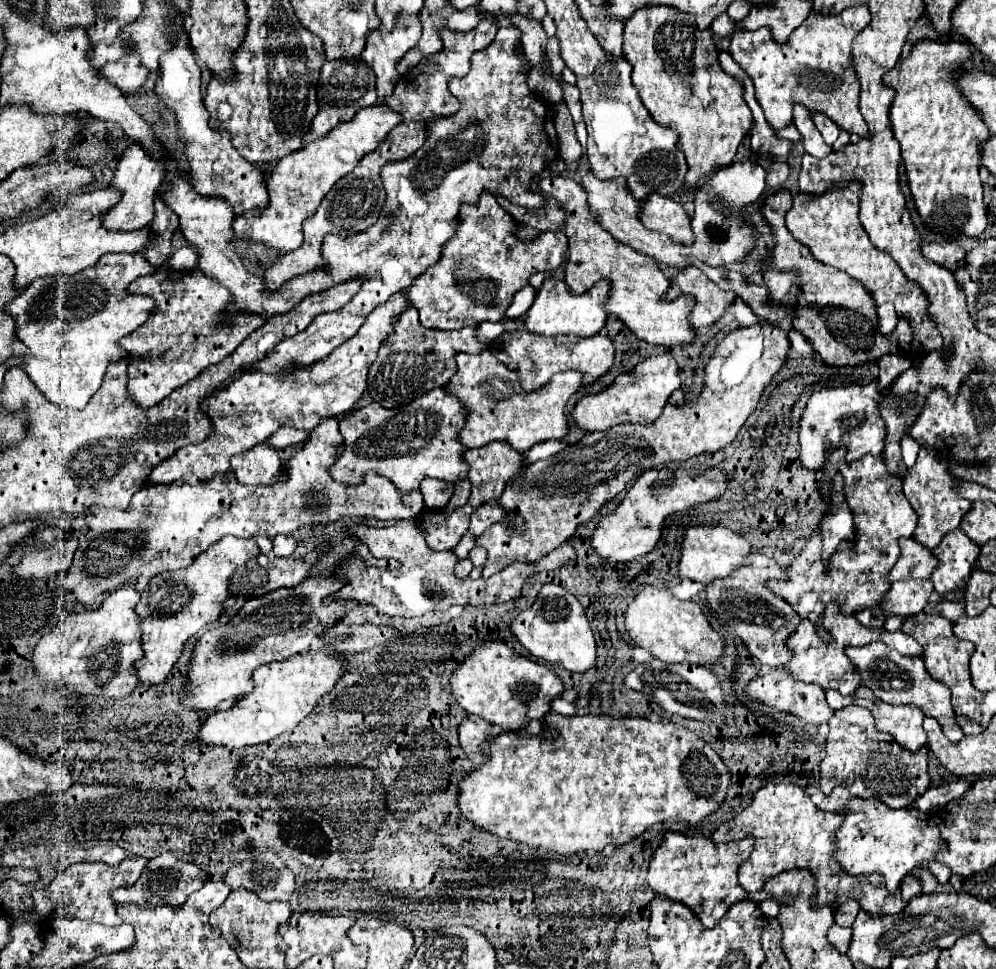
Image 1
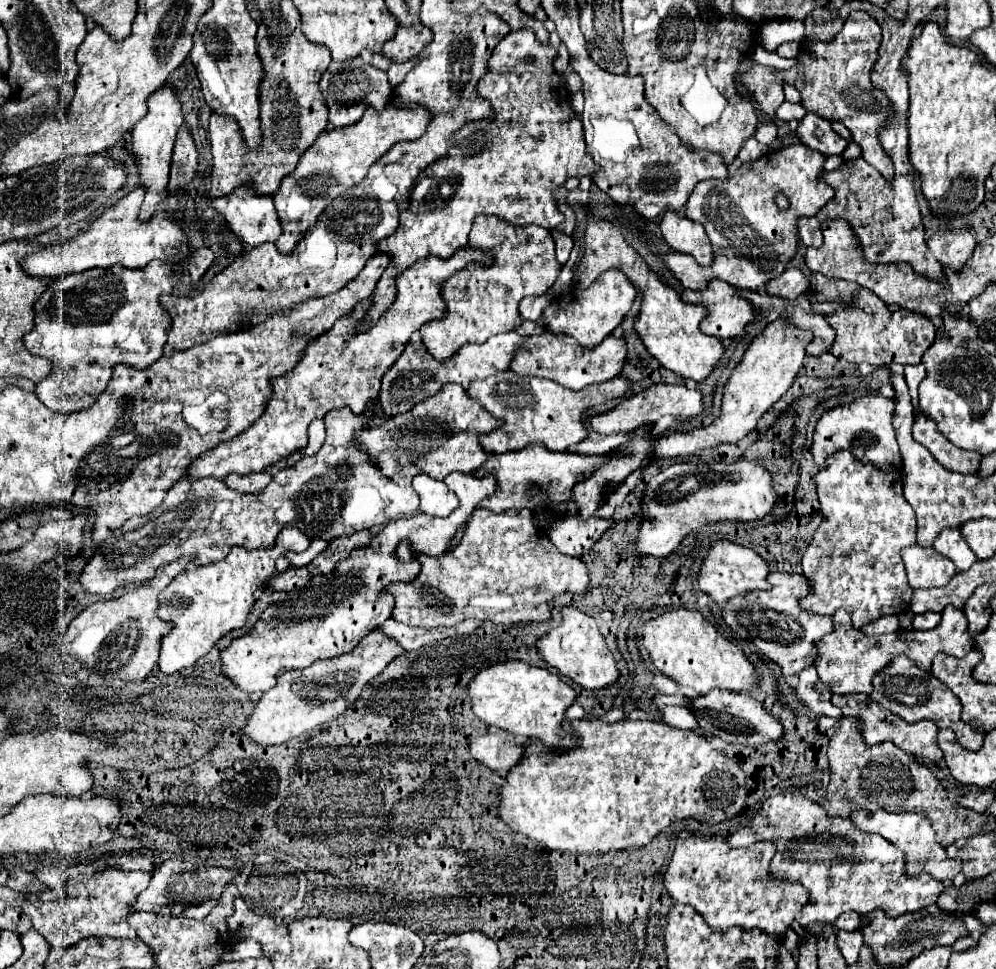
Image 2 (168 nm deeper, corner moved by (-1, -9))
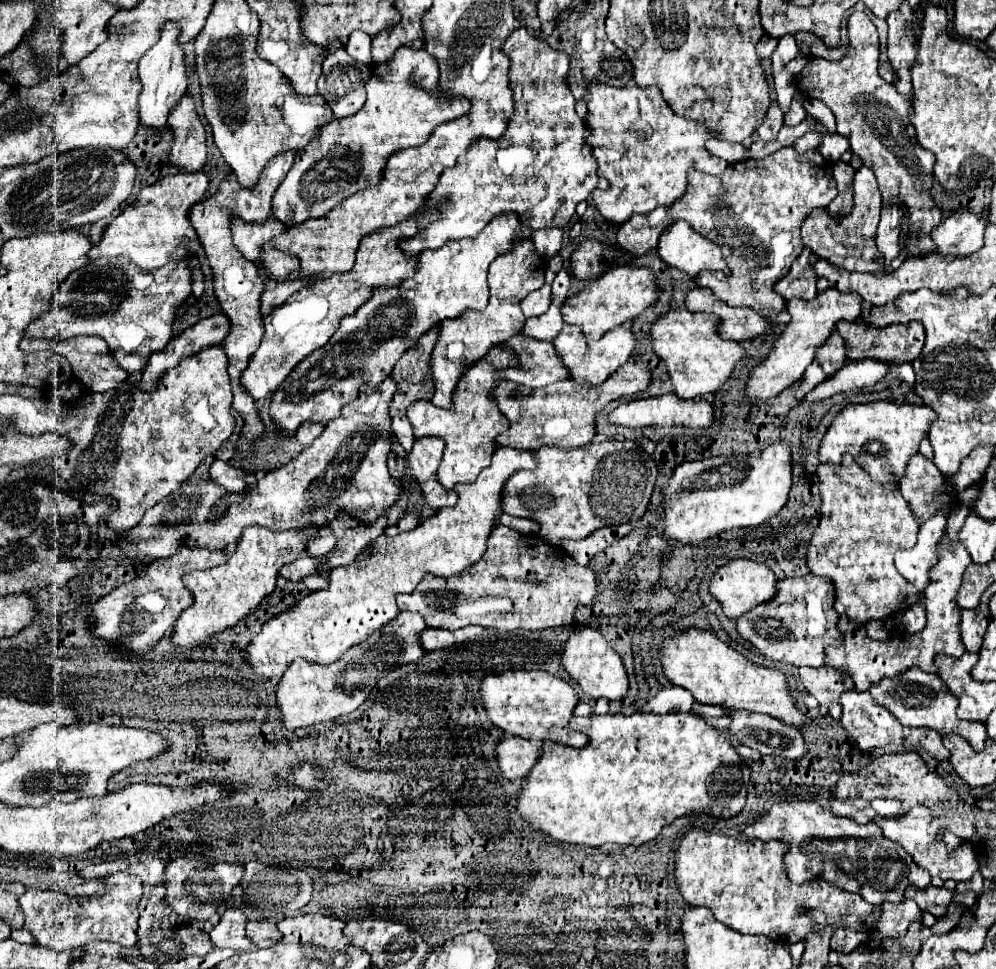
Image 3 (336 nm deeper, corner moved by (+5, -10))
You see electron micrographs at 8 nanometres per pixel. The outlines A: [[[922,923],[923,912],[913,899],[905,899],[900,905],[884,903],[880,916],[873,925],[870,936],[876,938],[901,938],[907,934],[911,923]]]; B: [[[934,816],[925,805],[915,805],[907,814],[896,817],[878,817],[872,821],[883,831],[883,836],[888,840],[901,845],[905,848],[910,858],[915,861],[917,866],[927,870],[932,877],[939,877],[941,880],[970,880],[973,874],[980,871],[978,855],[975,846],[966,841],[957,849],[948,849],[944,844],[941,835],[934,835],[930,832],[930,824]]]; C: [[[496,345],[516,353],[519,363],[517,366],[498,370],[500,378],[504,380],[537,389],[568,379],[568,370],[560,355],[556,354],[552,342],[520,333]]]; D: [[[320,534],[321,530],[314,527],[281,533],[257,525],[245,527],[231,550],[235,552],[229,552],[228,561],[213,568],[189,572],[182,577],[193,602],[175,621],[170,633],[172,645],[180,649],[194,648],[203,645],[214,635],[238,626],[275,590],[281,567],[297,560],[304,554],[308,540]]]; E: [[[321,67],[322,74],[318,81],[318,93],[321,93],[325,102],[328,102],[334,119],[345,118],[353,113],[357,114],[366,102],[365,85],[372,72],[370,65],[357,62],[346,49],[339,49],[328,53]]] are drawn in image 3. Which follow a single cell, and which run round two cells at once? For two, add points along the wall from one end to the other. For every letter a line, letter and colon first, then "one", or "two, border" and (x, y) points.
A: one
B: one
C: one
D: one
E: one

